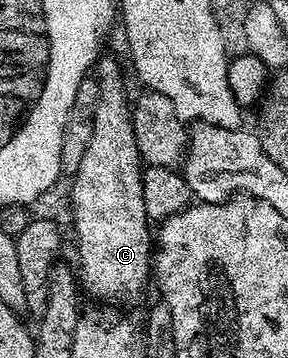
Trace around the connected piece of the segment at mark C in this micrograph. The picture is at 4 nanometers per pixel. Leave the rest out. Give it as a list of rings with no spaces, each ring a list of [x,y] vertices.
[[[111,55],[100,56],[97,62],[97,80],[99,82],[99,98],[97,99],[97,115],[93,117],[93,139],[89,139],[89,148],[85,150],[85,155],[81,158],[81,167],[77,167],[75,176],[70,182],[71,185],[71,221],[75,224],[75,243],[79,246],[79,265],[77,264],[77,277],[81,282],[81,289],[84,294],[92,293],[95,299],[103,303],[123,303],[126,297],[135,297],[143,288],[153,273],[153,233],[147,230],[149,218],[145,211],[145,199],[143,198],[143,169],[139,162],[139,152],[137,151],[137,139],[133,135],[133,119],[131,111],[132,102],[127,101],[127,89],[123,86],[123,73],[120,62]]]

